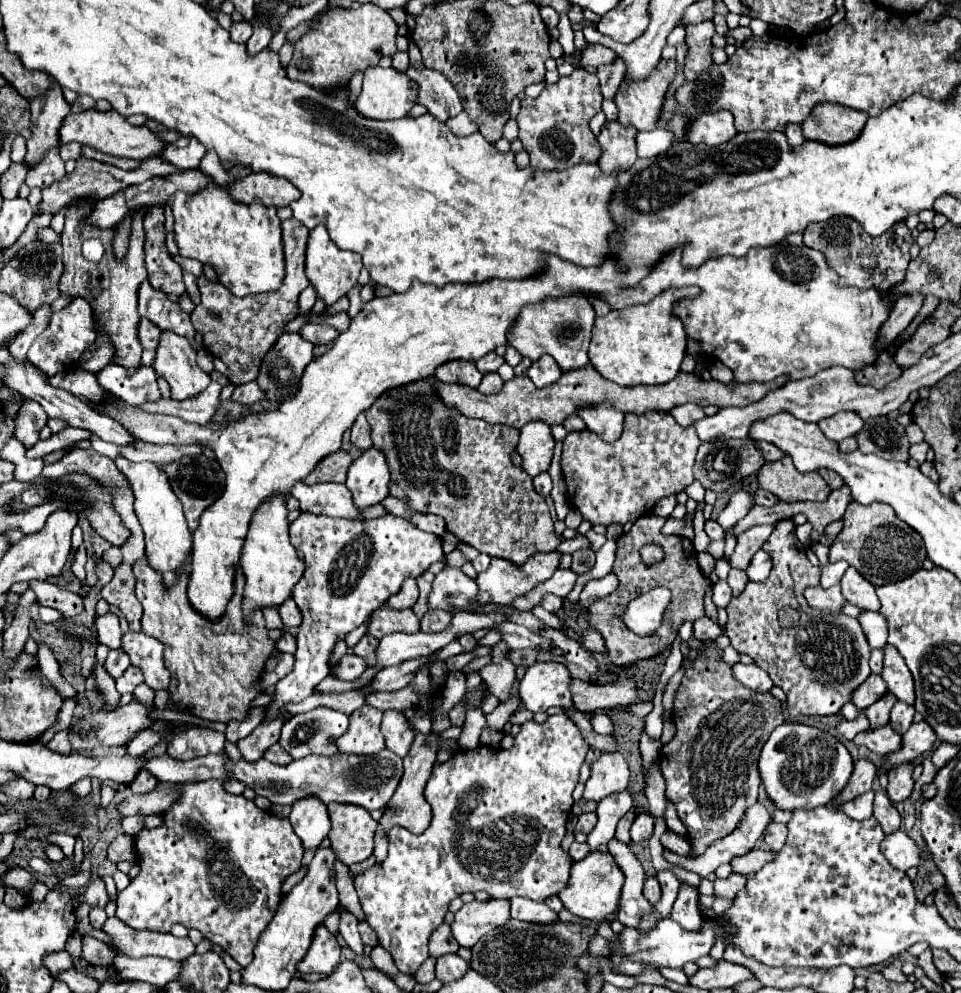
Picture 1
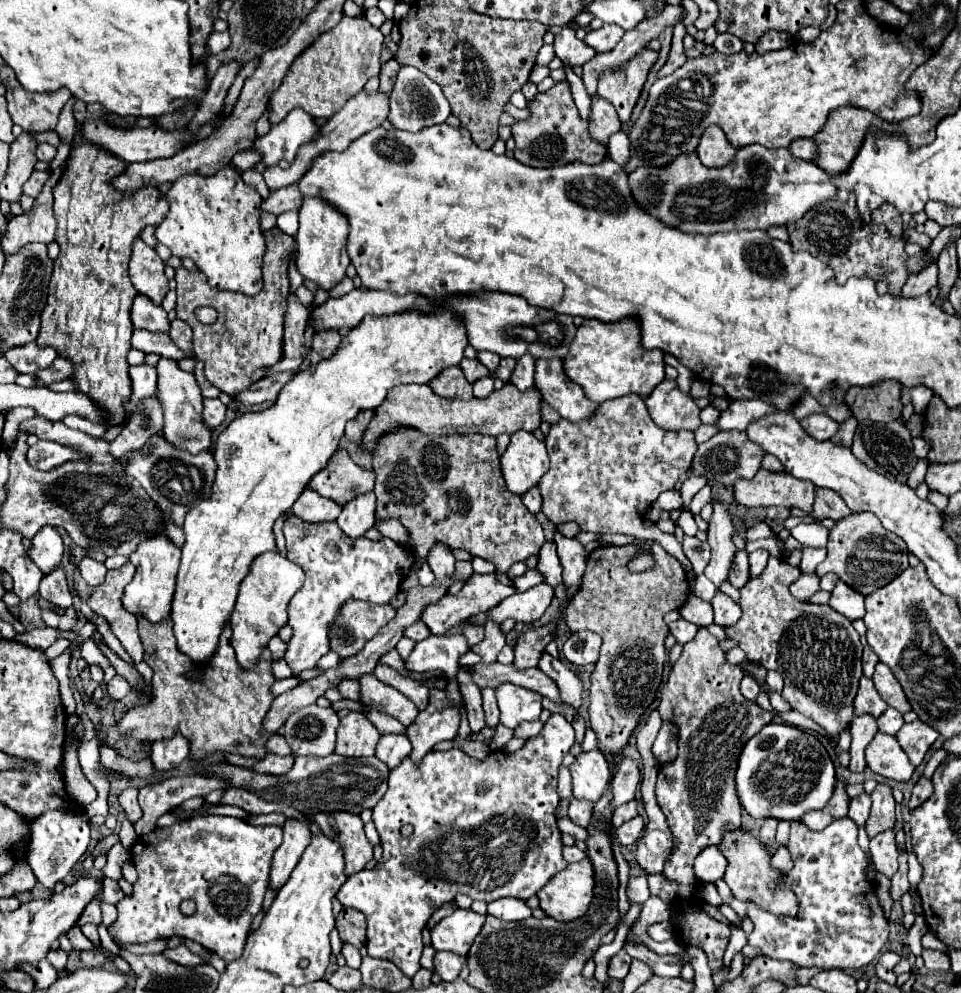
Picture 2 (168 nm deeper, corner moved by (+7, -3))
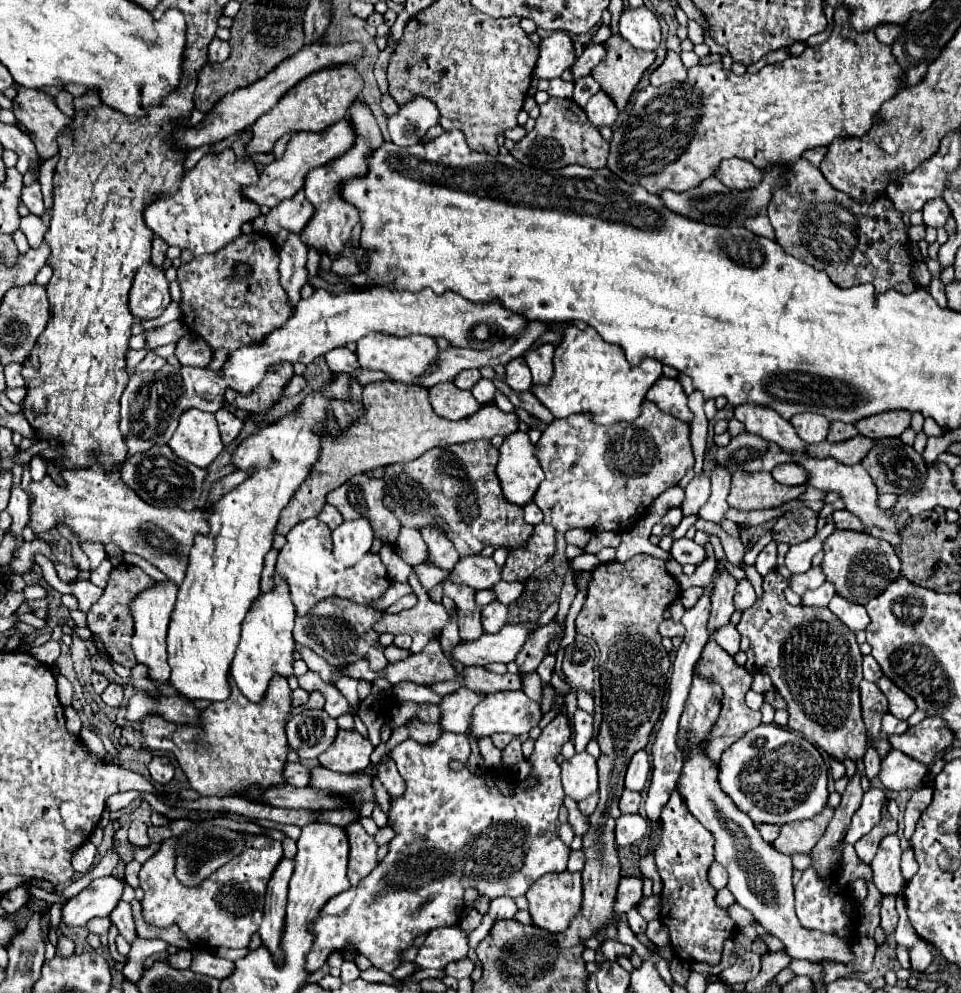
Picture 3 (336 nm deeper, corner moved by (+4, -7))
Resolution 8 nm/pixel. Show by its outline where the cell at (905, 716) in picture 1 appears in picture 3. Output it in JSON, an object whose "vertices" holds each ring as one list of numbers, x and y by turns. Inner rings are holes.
{"vertices":[[885,714,883,722,881,722,881,730,885,734,903,734,907,730,907,720,899,720,893,714]]}

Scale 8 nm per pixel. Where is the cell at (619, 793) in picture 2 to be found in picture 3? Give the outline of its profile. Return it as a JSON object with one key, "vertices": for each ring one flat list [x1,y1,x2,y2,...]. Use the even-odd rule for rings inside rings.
{"vertices":[[639,750,631,762,629,762,629,768,627,768,627,776,625,776,625,788,627,790,635,790,635,792,641,792,645,788,645,782,649,778,649,772,651,772,651,762,649,762,649,756,645,750]]}

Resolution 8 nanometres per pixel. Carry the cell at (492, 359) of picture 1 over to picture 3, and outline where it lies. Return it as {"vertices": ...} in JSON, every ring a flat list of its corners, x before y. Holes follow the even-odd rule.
{"vertices":[[463,370,463,372,453,380,453,384,455,384,457,388,461,388,461,390,471,390,473,384,475,384,479,378,481,378,479,370]]}

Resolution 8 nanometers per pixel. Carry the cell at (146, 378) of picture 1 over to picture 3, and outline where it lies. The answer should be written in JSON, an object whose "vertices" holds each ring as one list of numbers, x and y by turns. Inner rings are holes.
{"vertices":[[153,350,147,352,147,356,143,358,143,362,135,368,135,370,159,370,161,366,165,366,165,358,157,356]]}

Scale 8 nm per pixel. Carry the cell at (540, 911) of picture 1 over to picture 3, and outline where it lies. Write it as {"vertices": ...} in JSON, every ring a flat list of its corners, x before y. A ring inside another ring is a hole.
{"vertices":[[499,896,491,900,491,908,489,908,489,916,497,918,497,920,505,920,505,918,513,918,517,912,517,906,513,902,513,898,507,896]]}

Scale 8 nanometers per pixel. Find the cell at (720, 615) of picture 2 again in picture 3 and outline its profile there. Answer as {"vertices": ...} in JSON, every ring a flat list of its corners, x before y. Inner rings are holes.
{"vertices":[[723,626,723,630,719,630,719,634,715,634,715,642,729,654,729,656,735,656,739,652,739,632,735,626]]}

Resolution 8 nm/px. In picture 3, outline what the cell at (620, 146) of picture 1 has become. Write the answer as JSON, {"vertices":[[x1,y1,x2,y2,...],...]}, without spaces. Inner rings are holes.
{"vertices":[[599,90,585,106,585,114,591,120,591,124,595,126,611,126,619,114,615,102,603,92]]}

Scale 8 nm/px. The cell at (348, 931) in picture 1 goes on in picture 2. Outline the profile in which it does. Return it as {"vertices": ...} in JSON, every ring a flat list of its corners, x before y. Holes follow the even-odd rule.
{"vertices":[[344,944,344,946,342,946,342,956,346,958,346,964,348,964,350,968,358,968,358,966,360,966,362,956,360,956,358,948,354,948,352,944]]}

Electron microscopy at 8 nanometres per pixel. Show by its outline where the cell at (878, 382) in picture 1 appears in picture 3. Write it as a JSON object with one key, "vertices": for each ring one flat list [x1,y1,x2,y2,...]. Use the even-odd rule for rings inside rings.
{"vertices":[[893,410,887,414,875,414,875,418,863,418,863,422,857,422,855,428,859,434,867,438,897,438,903,434,903,430,909,426,911,414,903,410]]}

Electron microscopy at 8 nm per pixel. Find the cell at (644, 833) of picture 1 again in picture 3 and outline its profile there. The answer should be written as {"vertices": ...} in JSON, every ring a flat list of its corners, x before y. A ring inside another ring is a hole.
{"vertices":[[621,814,615,826,615,842,617,846,631,846,645,838,647,820,639,814]]}

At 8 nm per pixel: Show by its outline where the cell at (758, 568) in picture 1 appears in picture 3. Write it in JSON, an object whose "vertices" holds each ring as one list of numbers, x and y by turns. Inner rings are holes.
{"vertices":[[769,542,761,554,757,556,757,562,755,562,755,568,761,576,765,576,767,572,775,570,775,562,777,562,777,544,775,542]]}

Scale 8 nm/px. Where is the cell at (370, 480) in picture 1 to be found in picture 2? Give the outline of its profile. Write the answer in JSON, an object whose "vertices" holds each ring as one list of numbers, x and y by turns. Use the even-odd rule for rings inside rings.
{"vertices":[[374,492,358,494,356,498,352,498,350,502,344,504,342,514,338,516,336,524,350,538,364,536,364,532,374,526,374,520,376,520,374,510,376,510,376,496,374,496]]}

